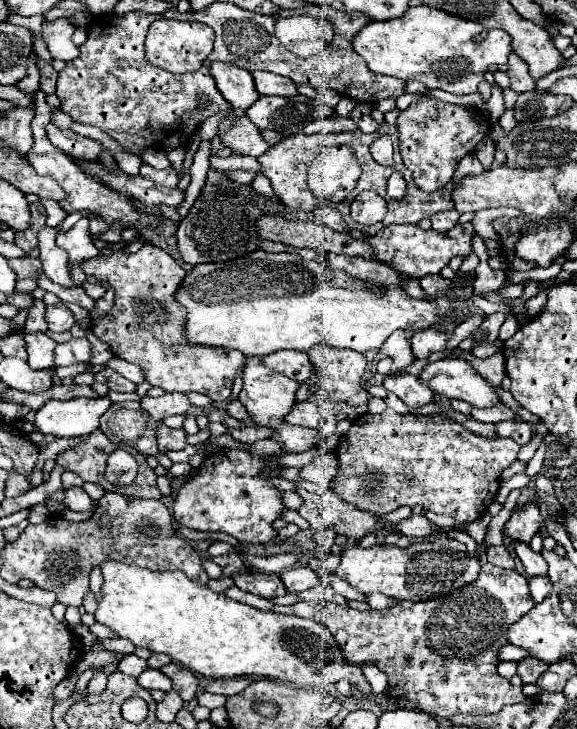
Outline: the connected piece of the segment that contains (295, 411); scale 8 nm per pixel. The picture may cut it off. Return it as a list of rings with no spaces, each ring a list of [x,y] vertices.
[[[300,402],[292,408],[292,412],[286,416],[290,424],[306,426],[306,428],[318,428],[320,426],[320,406],[316,402]]]

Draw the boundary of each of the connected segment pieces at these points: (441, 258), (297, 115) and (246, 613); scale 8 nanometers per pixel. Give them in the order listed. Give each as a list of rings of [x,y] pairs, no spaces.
[[[390,224],[388,228],[380,230],[374,236],[368,236],[368,244],[376,248],[378,258],[394,266],[396,270],[412,276],[422,278],[428,274],[438,274],[454,256],[466,256],[472,252],[472,238],[474,228],[468,224],[456,224],[448,232],[436,232],[436,230],[422,230],[414,224]]]
[[[302,94],[292,98],[260,96],[260,100],[246,110],[246,116],[256,124],[258,130],[274,130],[282,132],[284,136],[296,134],[308,122],[328,118],[332,114],[334,110],[330,106],[320,104],[318,100],[306,98]]]
[[[120,562],[102,564],[104,574],[104,596],[98,602],[96,622],[112,628],[120,638],[128,638],[134,646],[148,648],[150,652],[168,654],[172,660],[208,678],[234,678],[234,676],[262,676],[278,678],[282,682],[326,690],[338,680],[348,680],[352,684],[364,684],[362,668],[348,664],[340,652],[330,630],[314,620],[300,616],[282,616],[276,612],[262,612],[252,606],[230,600],[224,594],[212,592],[206,584],[192,582],[184,572],[154,572],[146,568],[136,568]]]

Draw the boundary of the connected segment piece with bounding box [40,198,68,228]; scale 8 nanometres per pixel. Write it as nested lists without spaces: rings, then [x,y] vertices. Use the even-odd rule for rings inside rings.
[[[40,200],[42,202],[42,206],[46,208],[46,212],[48,212],[48,216],[46,216],[46,224],[48,226],[52,226],[52,228],[58,228],[60,224],[62,224],[62,220],[68,216],[62,208],[60,208],[60,204],[58,202],[54,202],[54,200]]]

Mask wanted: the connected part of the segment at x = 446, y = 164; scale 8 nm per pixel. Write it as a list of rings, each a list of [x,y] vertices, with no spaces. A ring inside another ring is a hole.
[[[420,96],[398,116],[398,132],[400,132],[400,154],[406,168],[412,172],[414,184],[424,192],[434,192],[444,188],[456,164],[466,156],[474,154],[478,142],[488,132],[486,120],[476,120],[476,112],[464,106],[446,104],[432,96]]]

